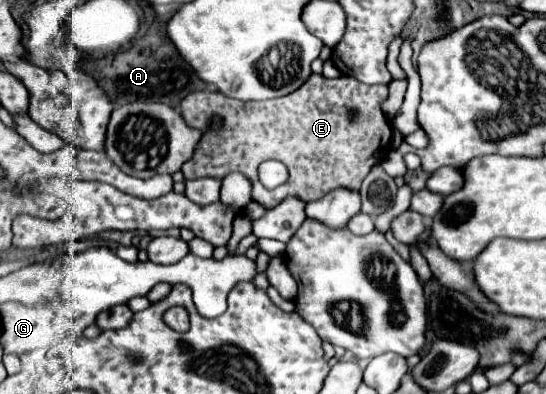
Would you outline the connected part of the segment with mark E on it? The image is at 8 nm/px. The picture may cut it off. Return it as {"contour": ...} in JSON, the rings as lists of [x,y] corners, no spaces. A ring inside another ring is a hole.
{"contour":[[[311,75],[303,87],[291,95],[259,103],[229,99],[215,89],[193,91],[181,101],[181,115],[187,125],[201,129],[203,137],[181,171],[185,179],[223,179],[229,171],[239,171],[253,181],[253,201],[265,209],[279,205],[285,197],[317,201],[339,187],[359,191],[365,175],[381,161],[381,139],[383,157],[391,149],[391,127],[381,111],[387,93],[387,85],[363,85],[347,75],[337,79]],[[349,109],[359,111],[357,119],[349,119]],[[215,115],[223,123],[219,129],[209,127]],[[267,159],[283,161],[289,169],[289,179],[271,191],[265,189],[257,177],[259,165]]]}

